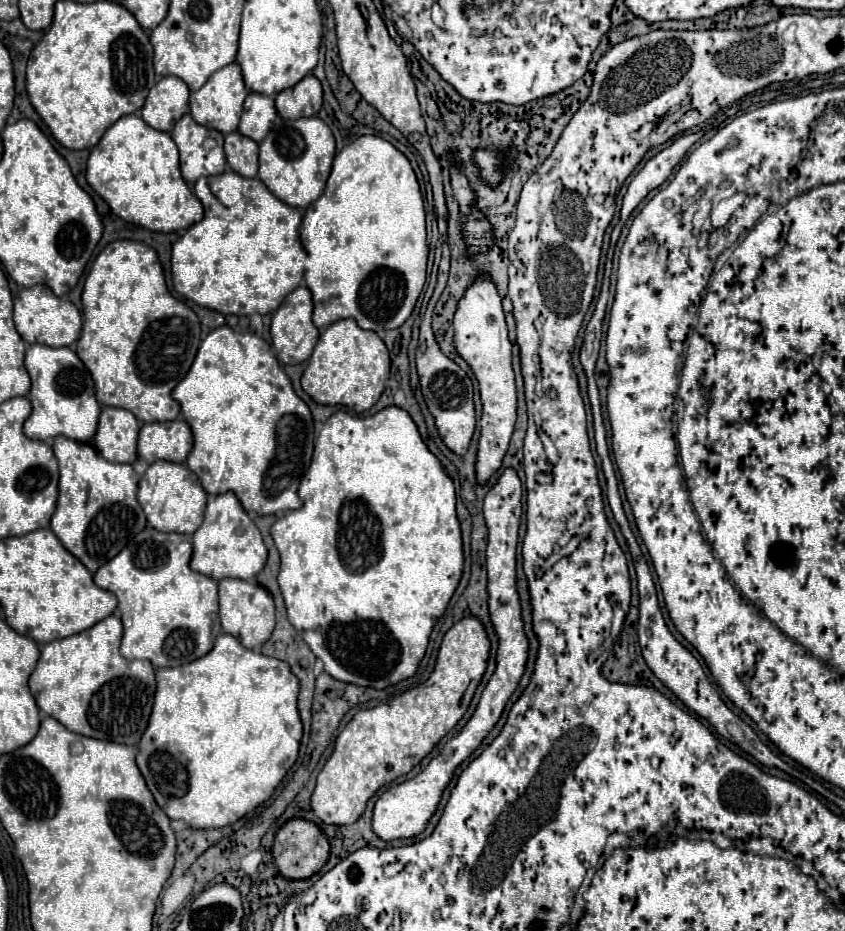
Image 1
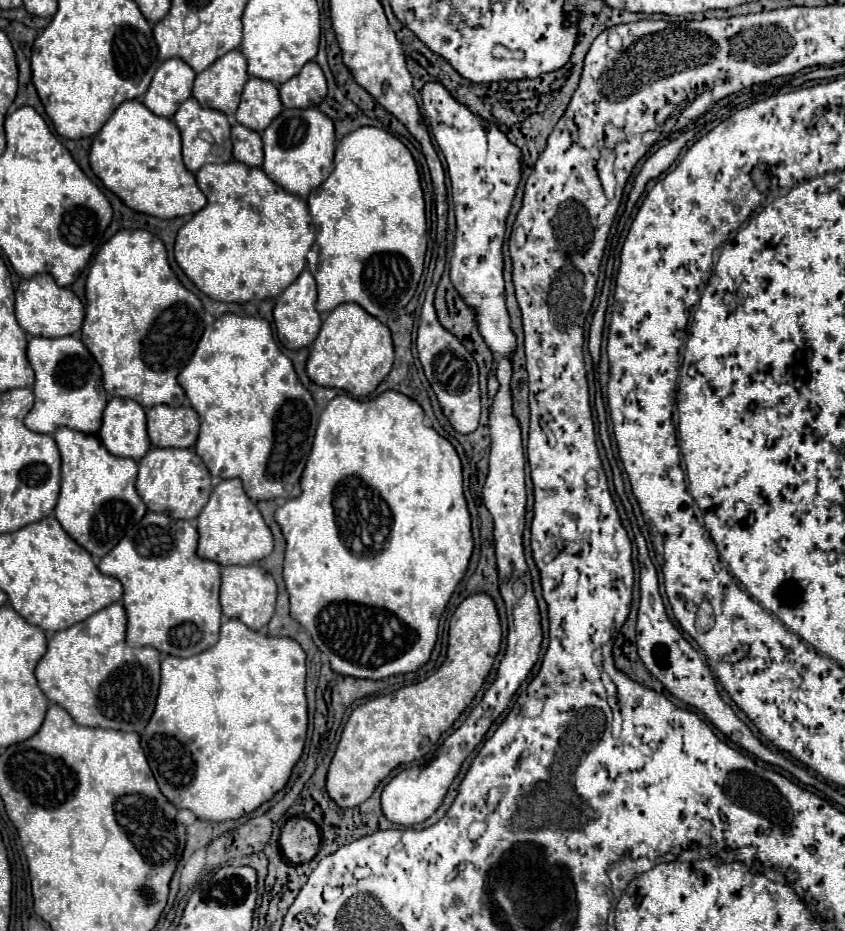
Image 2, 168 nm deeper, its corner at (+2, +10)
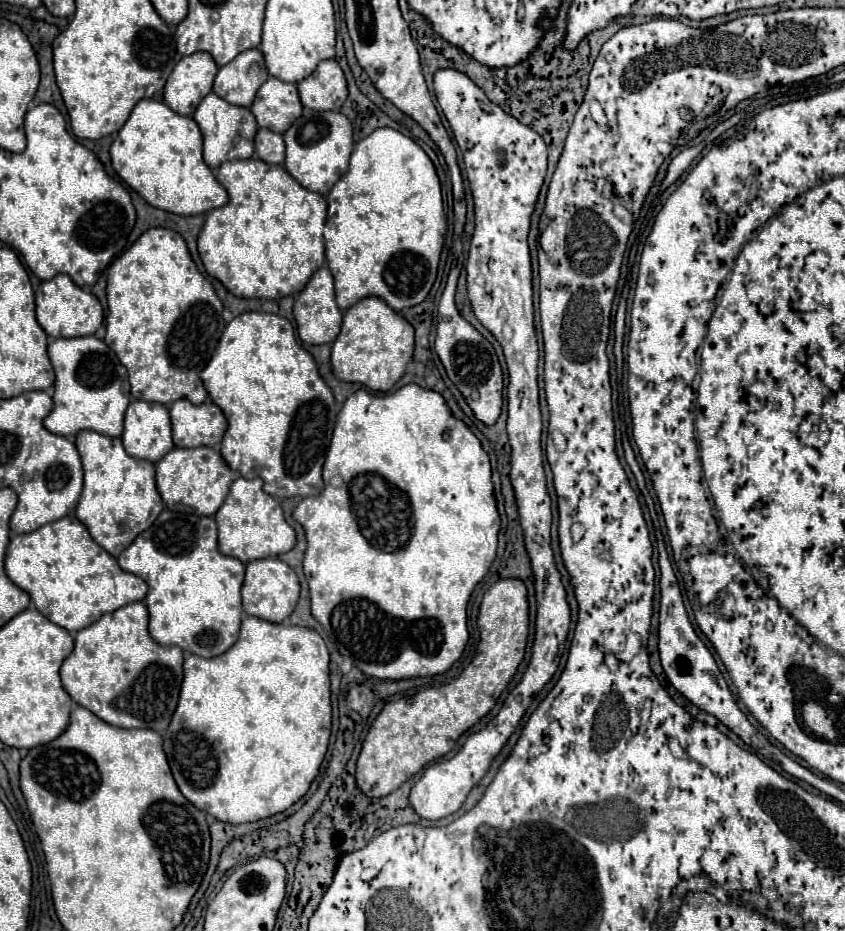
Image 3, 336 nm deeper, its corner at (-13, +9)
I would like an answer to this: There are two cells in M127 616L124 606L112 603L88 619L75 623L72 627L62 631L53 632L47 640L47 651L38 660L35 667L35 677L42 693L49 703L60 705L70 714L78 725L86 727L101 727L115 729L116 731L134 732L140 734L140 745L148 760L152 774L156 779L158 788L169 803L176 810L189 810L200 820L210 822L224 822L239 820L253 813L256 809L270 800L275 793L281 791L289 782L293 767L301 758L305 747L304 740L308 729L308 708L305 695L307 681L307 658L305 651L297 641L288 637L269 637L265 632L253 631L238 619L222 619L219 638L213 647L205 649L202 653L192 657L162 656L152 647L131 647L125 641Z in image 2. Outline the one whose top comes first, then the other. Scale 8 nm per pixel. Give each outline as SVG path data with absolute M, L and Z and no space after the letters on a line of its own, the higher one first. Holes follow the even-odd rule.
M112 603L72 627L53 632L47 651L38 660L35 677L49 703L60 705L78 725L141 734L154 712L161 681L162 654L152 647L131 647L125 641L127 616L124 606Z
M229 618L222 619L219 638L213 647L188 658L162 656L161 681L155 709L146 728L144 728L144 732L140 734L140 745L148 760L152 774L154 774L158 788L160 788L162 795L168 799L168 802L176 807L177 811L187 809L194 813L198 819L210 822L239 820L239 818L253 813L260 805L266 803L275 793L278 793L287 785L293 767L303 753L306 729L308 729L308 708L305 695L306 670L305 651L297 641L288 637L269 637L265 632L249 629L238 619Z

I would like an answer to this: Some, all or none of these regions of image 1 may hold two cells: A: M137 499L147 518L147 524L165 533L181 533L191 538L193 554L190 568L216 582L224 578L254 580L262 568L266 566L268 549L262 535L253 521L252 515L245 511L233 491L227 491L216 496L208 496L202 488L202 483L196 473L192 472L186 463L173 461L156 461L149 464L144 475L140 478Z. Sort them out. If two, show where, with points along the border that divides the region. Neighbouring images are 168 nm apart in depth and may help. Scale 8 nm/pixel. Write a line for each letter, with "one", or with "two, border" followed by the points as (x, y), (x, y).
A: two, border (208, 496), (202, 522), (190, 537)

